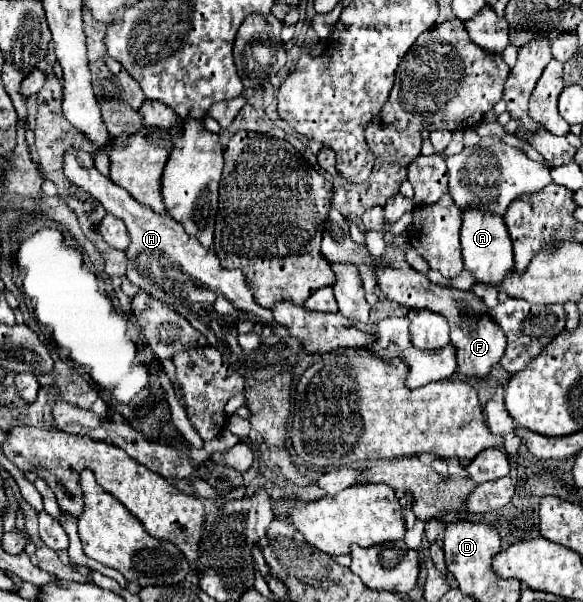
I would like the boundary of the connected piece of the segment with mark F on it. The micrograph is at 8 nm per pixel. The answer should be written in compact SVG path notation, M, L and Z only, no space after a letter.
M387 248L387 260L391 260L389 266L385 266L385 268L375 266L377 282L379 282L381 290L385 292L385 296L391 302L411 306L411 308L427 308L427 310L433 310L433 312L441 314L443 318L447 318L447 322L451 326L451 344L457 350L457 372L465 374L465 376L485 378L491 372L491 368L503 358L507 338L501 332L501 328L487 314L483 314L483 308L485 308L483 302L473 292L449 290L443 286L433 288L431 282L427 280L427 276L415 272L407 262L401 262L395 268L395 250L393 248Z

